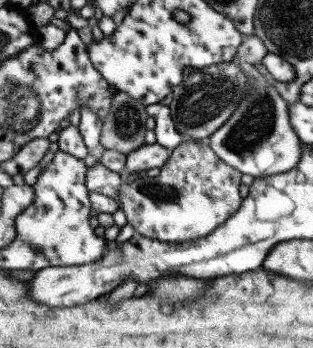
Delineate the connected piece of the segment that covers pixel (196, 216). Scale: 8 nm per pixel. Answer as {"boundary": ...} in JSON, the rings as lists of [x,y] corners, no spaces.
{"boundary":[[[184,141],[170,150],[167,161],[159,168],[157,176],[138,175],[134,181],[122,184],[117,190],[118,209],[124,213],[126,222],[134,232],[160,242],[182,242],[202,238],[234,215],[242,198],[238,193],[241,172],[222,162],[206,141]]]}

